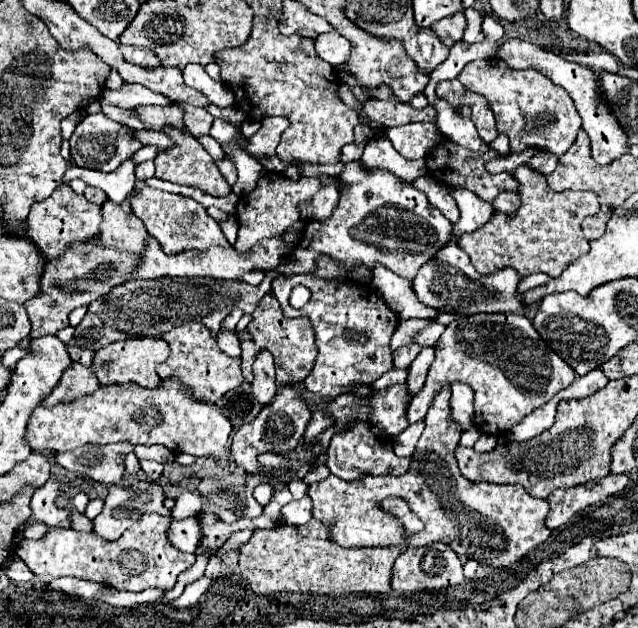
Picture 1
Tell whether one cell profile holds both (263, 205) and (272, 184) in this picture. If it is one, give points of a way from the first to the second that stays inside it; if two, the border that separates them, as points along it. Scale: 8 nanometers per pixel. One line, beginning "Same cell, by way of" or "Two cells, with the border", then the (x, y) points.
Same cell, by way of (270, 195)

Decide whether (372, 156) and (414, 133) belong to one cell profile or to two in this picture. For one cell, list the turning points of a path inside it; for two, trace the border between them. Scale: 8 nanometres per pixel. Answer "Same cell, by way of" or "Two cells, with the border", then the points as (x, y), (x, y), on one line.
Two cells, with the border (388, 135), (393, 148), (403, 158), (410, 161), (412, 159), (426, 159)

